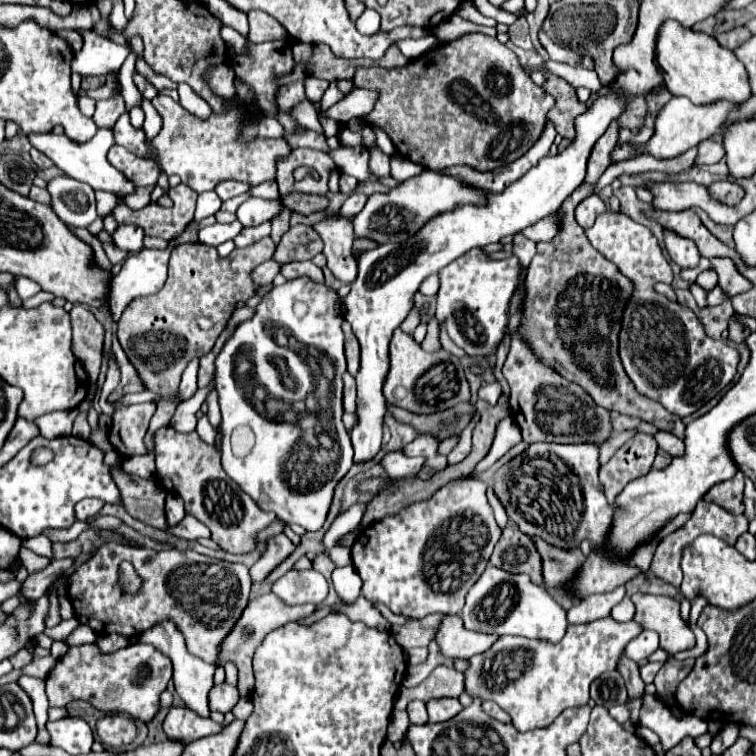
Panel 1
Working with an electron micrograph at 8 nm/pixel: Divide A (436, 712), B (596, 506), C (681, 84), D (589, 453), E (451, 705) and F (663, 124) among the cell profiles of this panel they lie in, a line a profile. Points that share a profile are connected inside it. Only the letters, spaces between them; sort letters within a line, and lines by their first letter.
A E
B D
C
F

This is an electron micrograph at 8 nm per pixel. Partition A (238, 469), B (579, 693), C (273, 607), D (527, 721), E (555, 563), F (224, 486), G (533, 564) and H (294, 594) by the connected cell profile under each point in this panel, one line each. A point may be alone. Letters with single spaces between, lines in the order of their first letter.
A
B D
C
E
F
G
H

